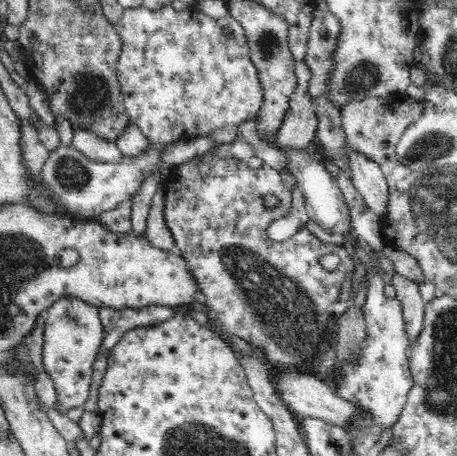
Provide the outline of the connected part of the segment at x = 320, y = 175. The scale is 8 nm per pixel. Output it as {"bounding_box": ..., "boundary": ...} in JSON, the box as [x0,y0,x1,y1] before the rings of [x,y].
{"bounding_box":[284,149,353,237],"boundary":[[[287,149],[287,152],[284,153],[286,156],[286,168],[293,174],[297,181],[296,186],[304,195],[310,219],[317,222],[325,231],[331,234],[339,233],[341,235],[344,233],[345,237],[348,236],[351,227],[353,227],[349,206],[345,204],[345,198],[343,198],[338,183],[322,162],[321,157],[323,156],[311,149]]]}

